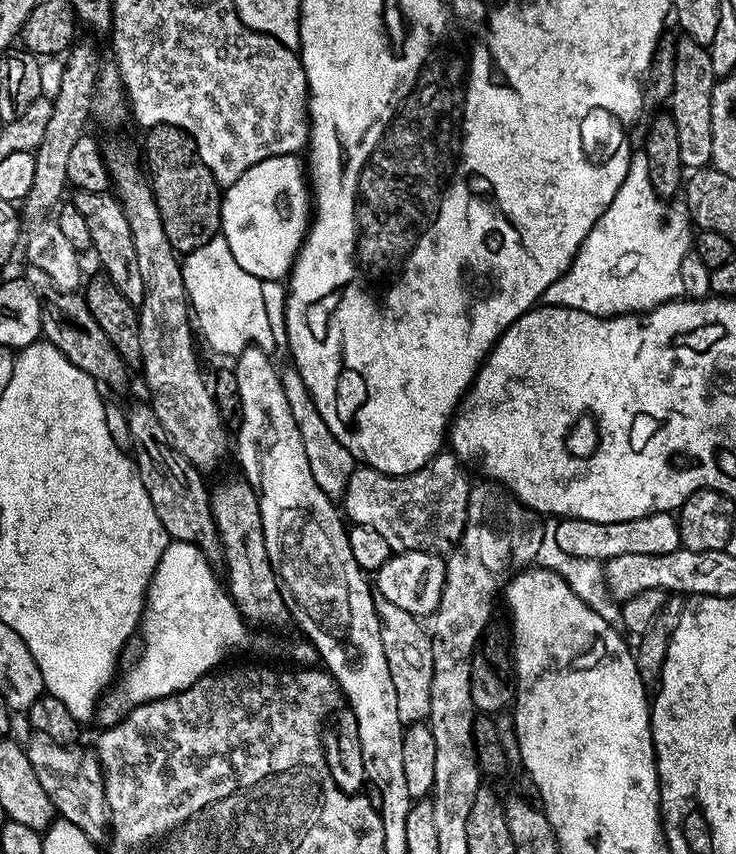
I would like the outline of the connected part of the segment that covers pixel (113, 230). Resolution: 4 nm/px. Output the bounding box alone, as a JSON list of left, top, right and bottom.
[70,191,144,306]

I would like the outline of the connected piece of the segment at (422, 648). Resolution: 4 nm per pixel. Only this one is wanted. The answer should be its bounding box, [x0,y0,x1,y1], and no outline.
[376,599,434,725]

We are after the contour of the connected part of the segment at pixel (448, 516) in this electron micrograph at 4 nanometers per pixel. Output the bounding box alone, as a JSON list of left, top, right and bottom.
[342,450,473,554]

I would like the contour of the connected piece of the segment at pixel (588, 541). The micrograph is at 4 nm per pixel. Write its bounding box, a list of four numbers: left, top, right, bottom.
[555,512,681,562]

